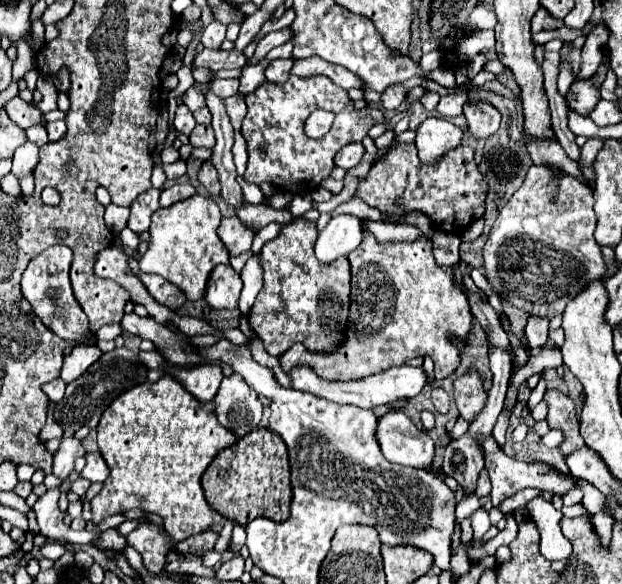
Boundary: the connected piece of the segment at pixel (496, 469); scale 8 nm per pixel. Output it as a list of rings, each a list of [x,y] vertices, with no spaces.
[[[489,436],[483,440],[483,450],[485,450],[485,468],[489,470],[491,482],[493,482],[493,490],[491,490],[491,500],[493,506],[497,508],[499,502],[503,502],[505,498],[517,494],[519,490],[525,488],[537,488],[537,490],[549,490],[553,494],[565,494],[573,488],[573,482],[559,478],[555,472],[551,472],[549,468],[541,466],[541,464],[527,464],[527,462],[519,462],[515,458],[509,458],[497,444],[495,440]]]

